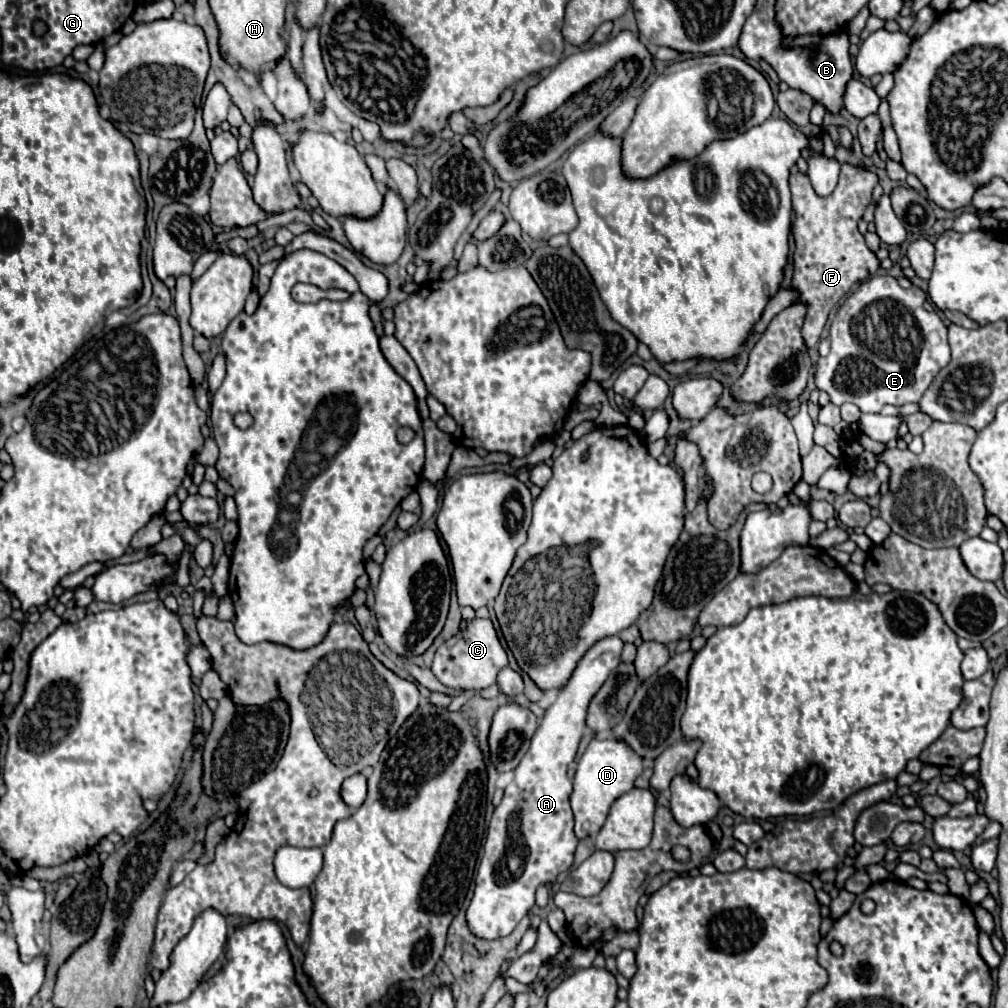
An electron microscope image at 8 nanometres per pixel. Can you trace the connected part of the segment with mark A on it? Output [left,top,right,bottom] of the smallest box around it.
[466,636,624,940]

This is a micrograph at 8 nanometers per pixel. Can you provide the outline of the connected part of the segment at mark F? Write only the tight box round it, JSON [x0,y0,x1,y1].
[790,164,880,348]

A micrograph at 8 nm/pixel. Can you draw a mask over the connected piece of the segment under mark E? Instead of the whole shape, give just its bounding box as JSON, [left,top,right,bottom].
[816,276,950,414]

